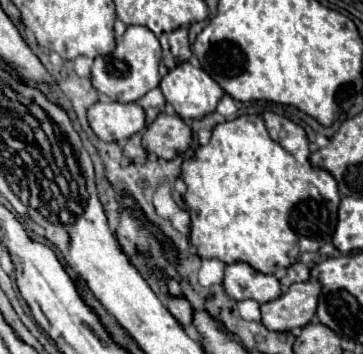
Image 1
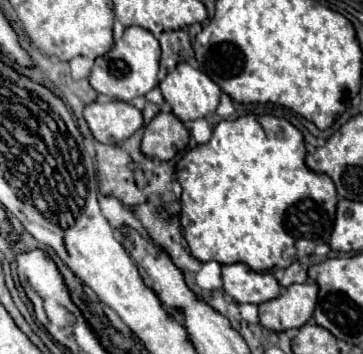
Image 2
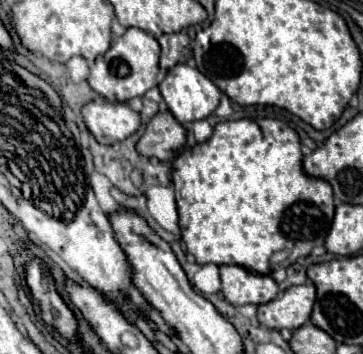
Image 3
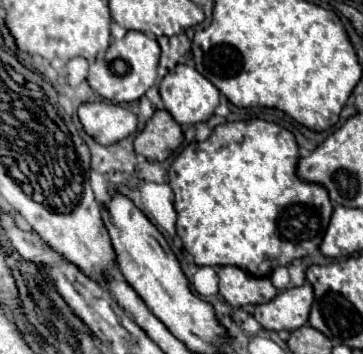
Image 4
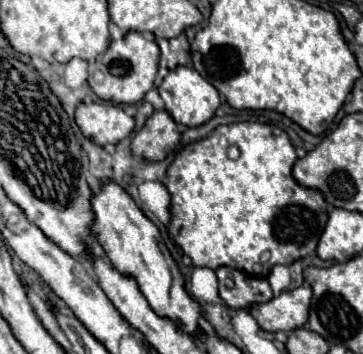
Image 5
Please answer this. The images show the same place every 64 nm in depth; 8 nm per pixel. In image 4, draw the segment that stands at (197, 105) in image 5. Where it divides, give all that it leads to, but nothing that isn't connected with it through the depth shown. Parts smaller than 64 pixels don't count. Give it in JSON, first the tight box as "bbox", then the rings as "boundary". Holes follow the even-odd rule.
{"bbox":[158,64,220,126],"boundary":[[[186,64],[168,72],[158,88],[166,110],[178,124],[194,126],[206,122],[214,114],[220,98],[218,88]]]}

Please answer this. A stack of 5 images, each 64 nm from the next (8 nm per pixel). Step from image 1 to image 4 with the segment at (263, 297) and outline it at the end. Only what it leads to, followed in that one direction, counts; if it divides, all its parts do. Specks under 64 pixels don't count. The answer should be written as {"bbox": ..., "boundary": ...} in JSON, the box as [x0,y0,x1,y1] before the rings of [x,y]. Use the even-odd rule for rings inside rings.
{"bbox":[218,266,276,308],"boundary":[[[220,266],[218,278],[220,278],[220,296],[234,308],[246,304],[264,304],[276,296],[276,288],[272,286],[270,278],[246,274],[236,266]]]}

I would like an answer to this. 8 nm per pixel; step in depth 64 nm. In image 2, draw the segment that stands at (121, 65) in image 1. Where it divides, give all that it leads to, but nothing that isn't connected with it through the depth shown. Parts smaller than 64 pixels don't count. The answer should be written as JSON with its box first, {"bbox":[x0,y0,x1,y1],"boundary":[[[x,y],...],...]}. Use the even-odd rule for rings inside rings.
{"bbox":[90,26,160,102],"boundary":[[[136,26],[126,28],[124,34],[122,34],[122,38],[120,38],[120,40],[114,44],[114,48],[104,56],[104,60],[106,60],[106,66],[100,66],[100,68],[96,68],[96,70],[94,70],[94,66],[92,66],[92,74],[90,74],[90,86],[92,86],[96,92],[100,92],[100,94],[106,94],[106,96],[110,96],[110,98],[114,98],[114,100],[124,100],[124,102],[128,102],[128,100],[132,100],[132,98],[136,98],[136,96],[144,96],[146,92],[150,92],[152,88],[158,86],[160,44],[158,44],[158,40],[156,40],[148,30],[144,30],[144,28],[136,28]]]}

